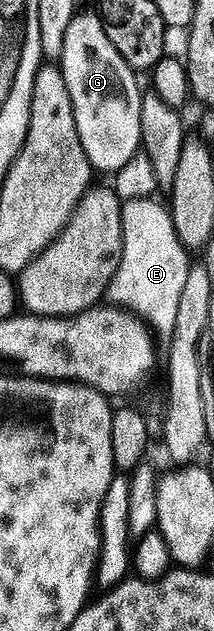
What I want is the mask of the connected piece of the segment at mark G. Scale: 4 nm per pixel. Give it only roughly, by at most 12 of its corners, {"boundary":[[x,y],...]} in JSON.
{"boundary":[[75,22],[60,66],[95,172],[140,154],[143,88],[104,23]]}

